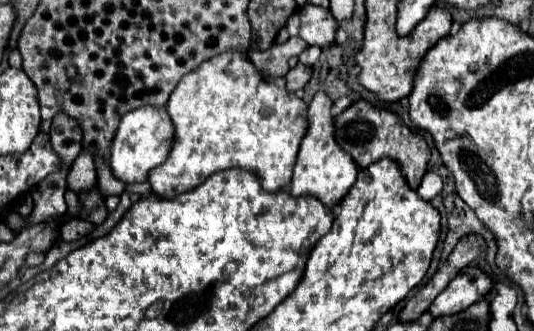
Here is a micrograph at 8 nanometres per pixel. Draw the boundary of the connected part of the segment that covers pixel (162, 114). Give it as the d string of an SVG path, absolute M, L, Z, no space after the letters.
M140 106L136 110L130 110L128 114L122 116L120 128L112 142L112 156L110 156L112 174L126 184L146 182L148 172L168 158L172 144L174 144L174 126L164 106Z

